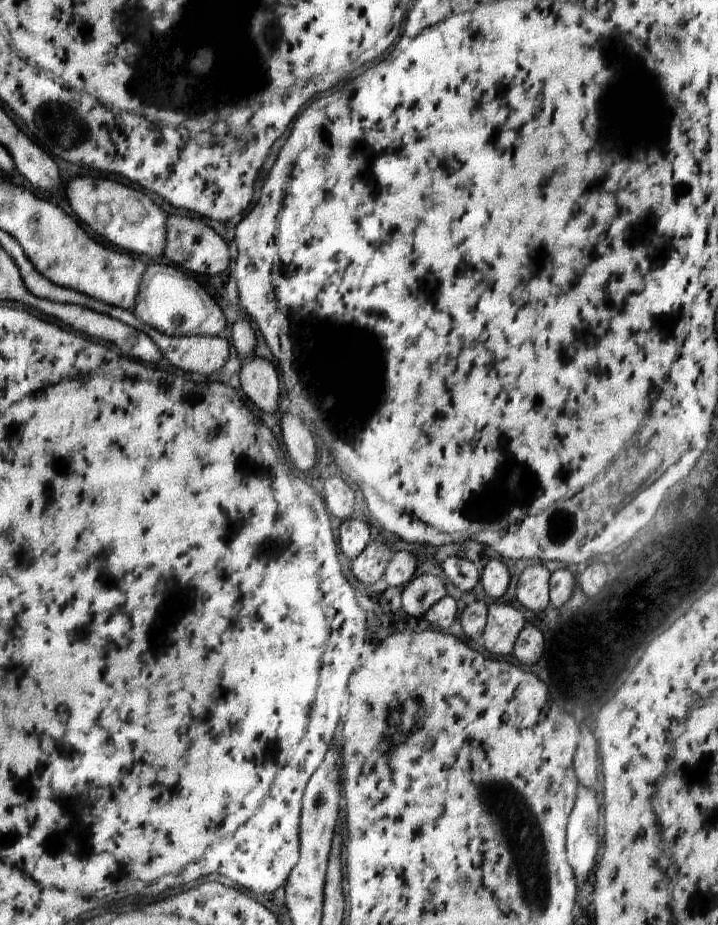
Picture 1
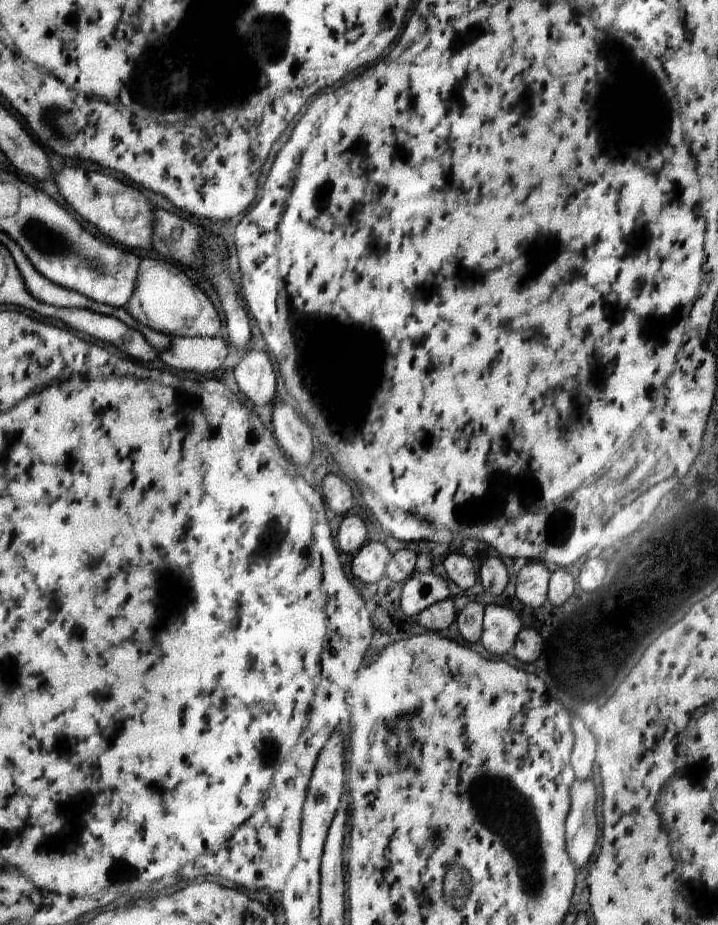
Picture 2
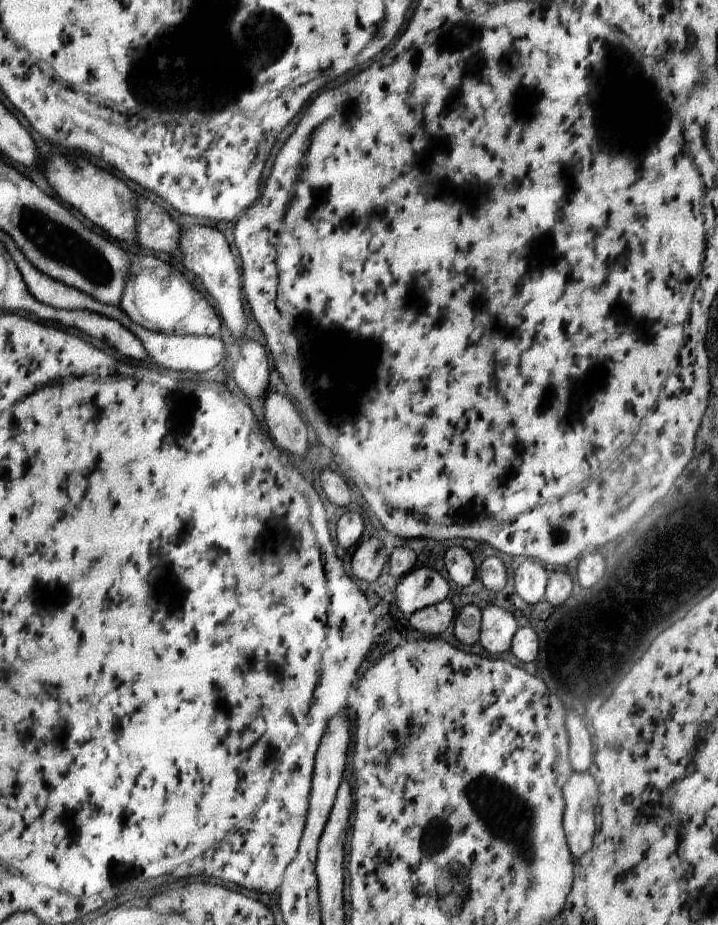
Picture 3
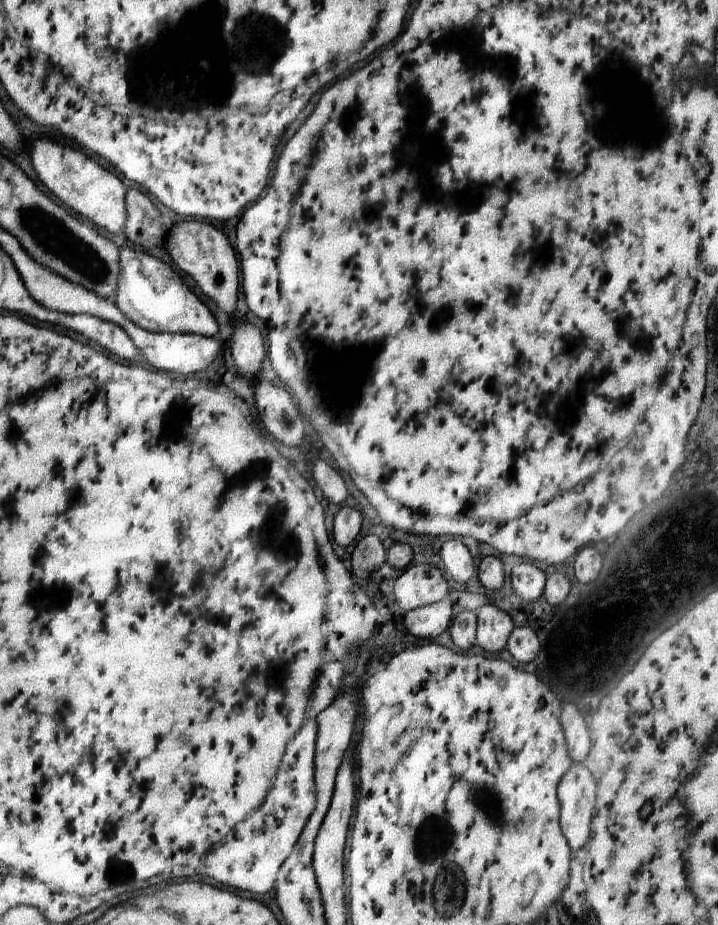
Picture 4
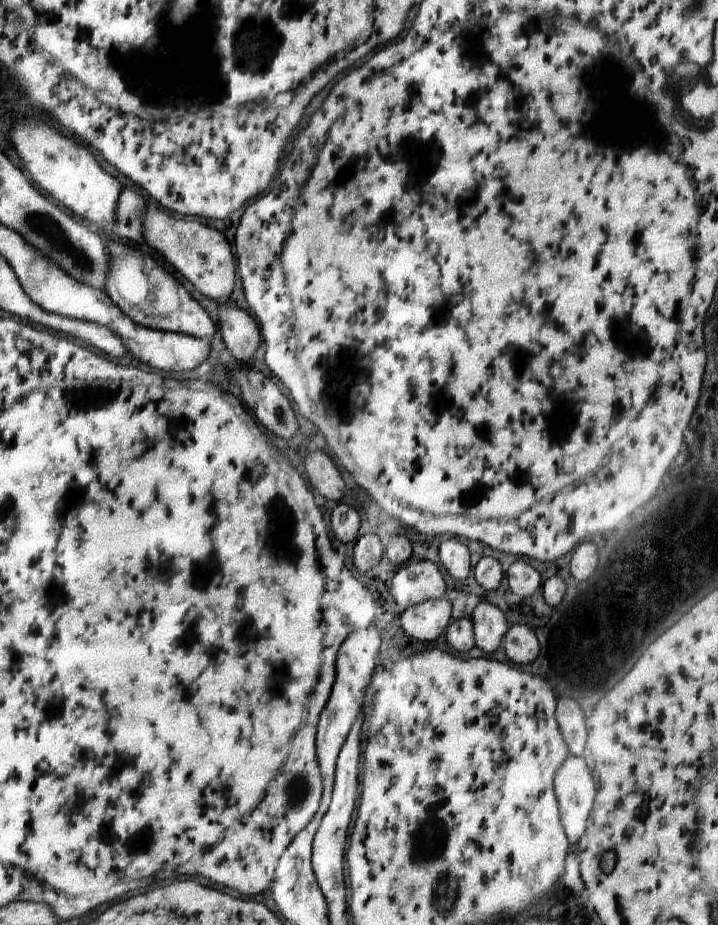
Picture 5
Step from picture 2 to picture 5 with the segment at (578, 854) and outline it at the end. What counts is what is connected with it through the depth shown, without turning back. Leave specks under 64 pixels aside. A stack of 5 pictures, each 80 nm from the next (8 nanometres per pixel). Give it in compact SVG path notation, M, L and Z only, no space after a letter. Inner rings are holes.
M570 755L564 760L560 772L554 776L554 792L560 806L562 828L566 830L568 842L574 844L586 830L588 812L596 796L592 774L582 756Z

